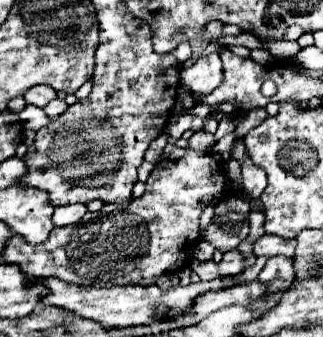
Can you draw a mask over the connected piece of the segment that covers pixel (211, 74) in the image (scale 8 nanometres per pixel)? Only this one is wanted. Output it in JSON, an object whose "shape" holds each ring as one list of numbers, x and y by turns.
{"shape":[[216,40,208,42,202,56,190,68,182,68,180,86,188,88,192,92,208,94,218,84,222,84,222,60,220,60,222,48,224,46]]}

